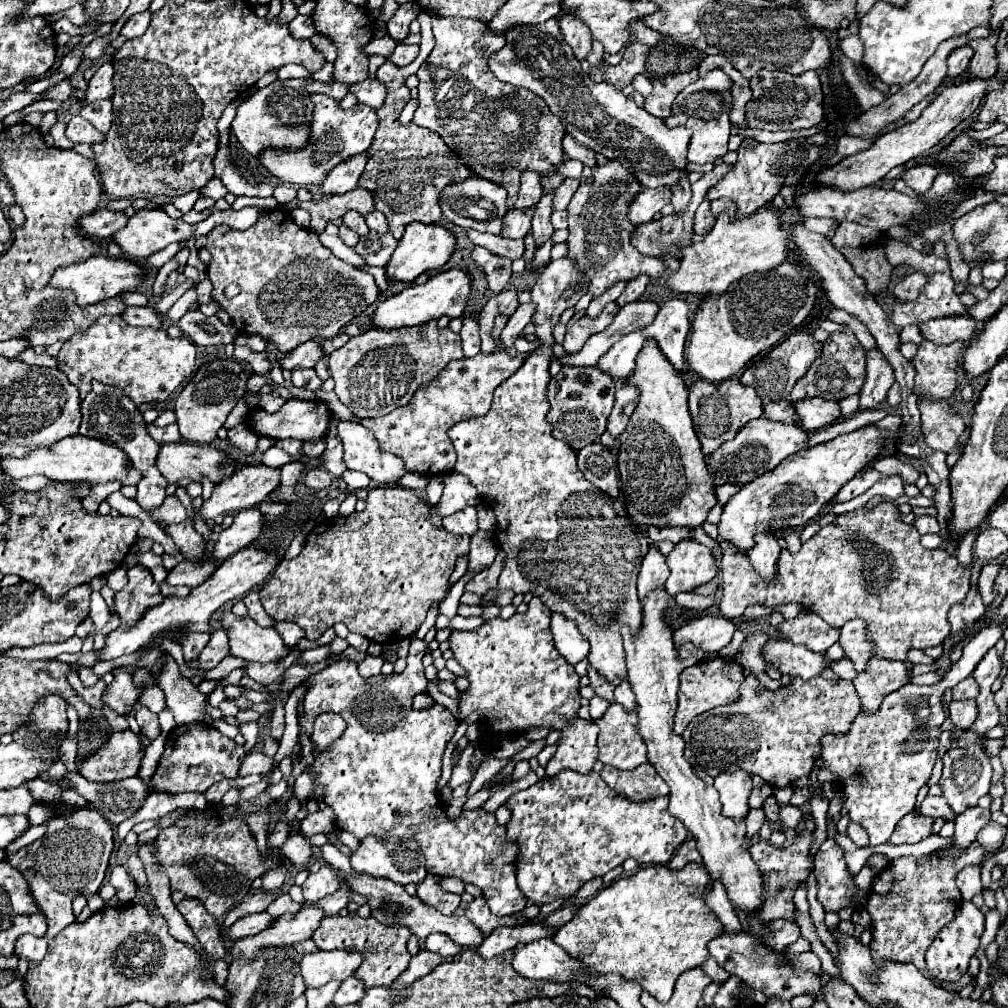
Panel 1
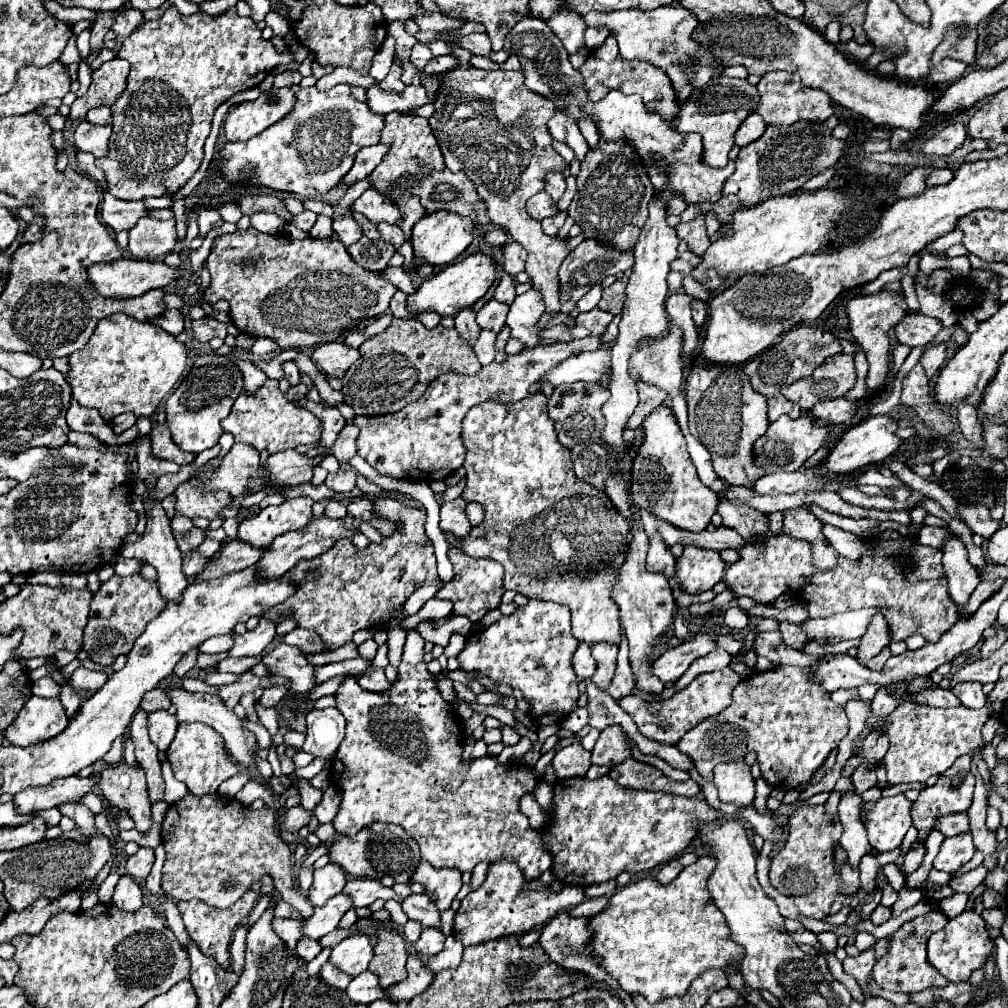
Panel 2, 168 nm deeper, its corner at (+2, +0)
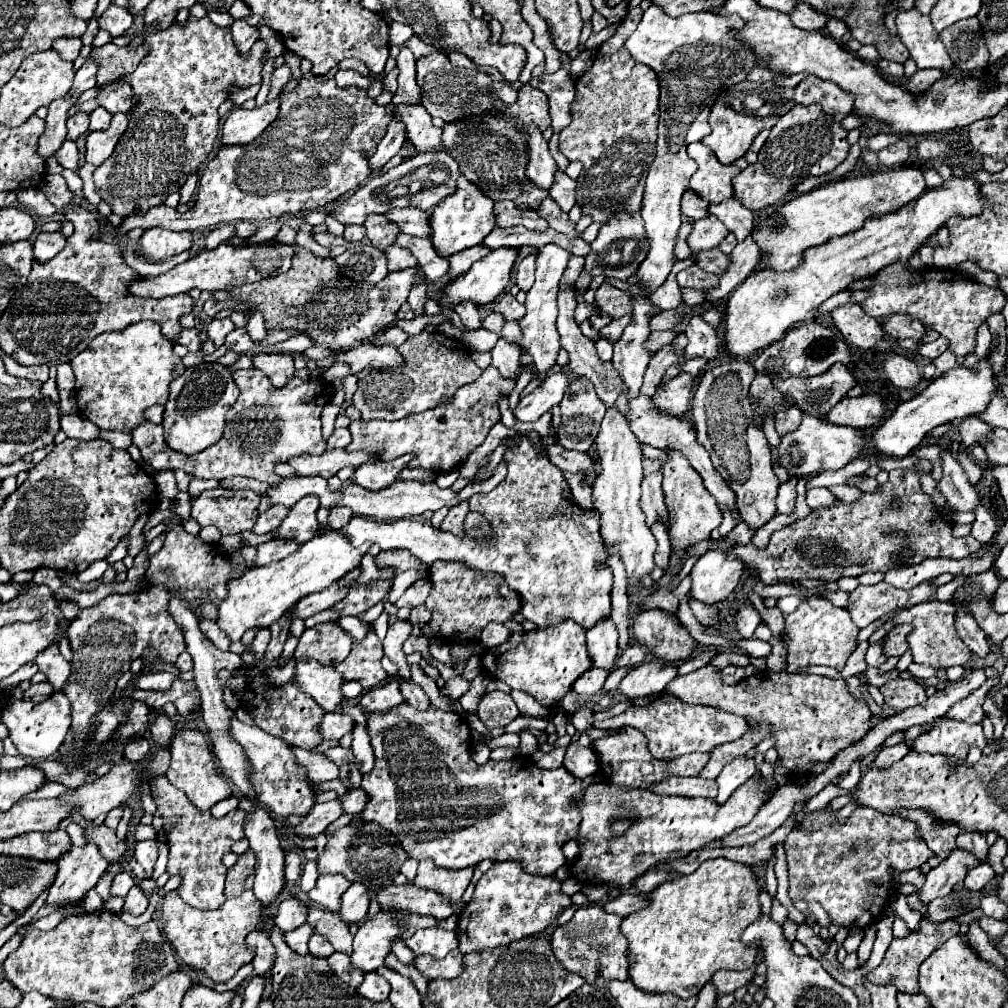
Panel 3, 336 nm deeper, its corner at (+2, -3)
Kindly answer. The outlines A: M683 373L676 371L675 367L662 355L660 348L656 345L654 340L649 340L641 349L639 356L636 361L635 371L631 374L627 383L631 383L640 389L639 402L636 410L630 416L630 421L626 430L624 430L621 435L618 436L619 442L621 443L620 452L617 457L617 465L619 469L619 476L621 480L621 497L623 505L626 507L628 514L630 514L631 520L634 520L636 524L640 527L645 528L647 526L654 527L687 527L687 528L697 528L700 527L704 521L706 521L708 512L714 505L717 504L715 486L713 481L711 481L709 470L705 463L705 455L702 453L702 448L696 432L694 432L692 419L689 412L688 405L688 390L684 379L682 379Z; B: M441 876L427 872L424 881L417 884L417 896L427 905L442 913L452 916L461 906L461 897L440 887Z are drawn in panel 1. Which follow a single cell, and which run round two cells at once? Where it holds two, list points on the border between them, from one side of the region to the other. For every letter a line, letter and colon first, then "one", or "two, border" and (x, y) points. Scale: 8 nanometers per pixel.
A: one
B: one

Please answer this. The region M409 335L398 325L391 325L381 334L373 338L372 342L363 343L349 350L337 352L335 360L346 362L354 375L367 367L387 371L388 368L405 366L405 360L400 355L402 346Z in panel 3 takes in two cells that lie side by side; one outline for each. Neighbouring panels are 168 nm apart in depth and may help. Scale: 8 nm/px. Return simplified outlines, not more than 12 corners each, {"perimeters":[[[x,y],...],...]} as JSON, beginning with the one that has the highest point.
{"perimeters":[[[391,325],[373,338],[373,346],[402,346],[409,335]],[[363,343],[335,354],[354,375],[405,366],[399,347]]]}

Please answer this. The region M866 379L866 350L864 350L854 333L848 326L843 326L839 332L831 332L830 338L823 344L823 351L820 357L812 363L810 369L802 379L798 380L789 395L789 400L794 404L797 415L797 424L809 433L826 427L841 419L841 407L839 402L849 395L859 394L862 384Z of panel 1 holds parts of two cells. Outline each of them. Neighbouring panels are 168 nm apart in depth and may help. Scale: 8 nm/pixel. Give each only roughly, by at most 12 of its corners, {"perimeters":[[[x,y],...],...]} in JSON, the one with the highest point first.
{"perimeters":[[[831,332],[789,395],[792,403],[859,394],[866,350]],[[813,397],[793,404],[809,433],[841,419],[839,401]]]}

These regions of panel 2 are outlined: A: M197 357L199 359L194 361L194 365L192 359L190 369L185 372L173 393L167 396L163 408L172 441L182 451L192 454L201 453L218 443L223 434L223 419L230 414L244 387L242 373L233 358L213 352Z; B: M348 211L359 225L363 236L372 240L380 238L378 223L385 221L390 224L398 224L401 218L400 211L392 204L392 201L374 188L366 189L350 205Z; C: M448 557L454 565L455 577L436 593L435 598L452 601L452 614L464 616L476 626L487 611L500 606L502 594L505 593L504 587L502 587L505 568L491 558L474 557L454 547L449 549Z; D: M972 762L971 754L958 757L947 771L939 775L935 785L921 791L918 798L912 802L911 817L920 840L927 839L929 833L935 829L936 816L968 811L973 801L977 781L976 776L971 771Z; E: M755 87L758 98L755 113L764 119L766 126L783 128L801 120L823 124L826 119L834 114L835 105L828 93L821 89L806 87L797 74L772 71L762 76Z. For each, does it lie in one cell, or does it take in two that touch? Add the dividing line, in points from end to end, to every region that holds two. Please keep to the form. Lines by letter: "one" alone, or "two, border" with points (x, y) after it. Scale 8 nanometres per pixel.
A: one
B: two, border (351, 212), (361, 212), (376, 224)
C: one
D: one
E: one

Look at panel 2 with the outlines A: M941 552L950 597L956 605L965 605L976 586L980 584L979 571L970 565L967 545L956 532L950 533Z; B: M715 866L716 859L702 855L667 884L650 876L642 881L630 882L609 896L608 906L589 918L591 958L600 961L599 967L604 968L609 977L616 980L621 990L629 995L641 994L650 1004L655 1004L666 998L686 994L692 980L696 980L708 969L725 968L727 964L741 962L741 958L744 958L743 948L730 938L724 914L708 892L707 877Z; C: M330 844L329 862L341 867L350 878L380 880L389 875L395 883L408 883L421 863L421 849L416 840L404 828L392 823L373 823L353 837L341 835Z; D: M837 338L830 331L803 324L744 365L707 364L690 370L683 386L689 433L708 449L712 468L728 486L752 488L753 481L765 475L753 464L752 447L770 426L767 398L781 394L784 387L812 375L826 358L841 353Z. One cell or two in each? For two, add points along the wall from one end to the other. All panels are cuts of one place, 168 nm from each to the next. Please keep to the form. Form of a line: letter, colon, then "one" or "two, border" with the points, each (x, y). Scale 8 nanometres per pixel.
A: one
B: one
C: one
D: two, border (742, 365), (743, 372), (747, 376), (751, 387), (766, 398)

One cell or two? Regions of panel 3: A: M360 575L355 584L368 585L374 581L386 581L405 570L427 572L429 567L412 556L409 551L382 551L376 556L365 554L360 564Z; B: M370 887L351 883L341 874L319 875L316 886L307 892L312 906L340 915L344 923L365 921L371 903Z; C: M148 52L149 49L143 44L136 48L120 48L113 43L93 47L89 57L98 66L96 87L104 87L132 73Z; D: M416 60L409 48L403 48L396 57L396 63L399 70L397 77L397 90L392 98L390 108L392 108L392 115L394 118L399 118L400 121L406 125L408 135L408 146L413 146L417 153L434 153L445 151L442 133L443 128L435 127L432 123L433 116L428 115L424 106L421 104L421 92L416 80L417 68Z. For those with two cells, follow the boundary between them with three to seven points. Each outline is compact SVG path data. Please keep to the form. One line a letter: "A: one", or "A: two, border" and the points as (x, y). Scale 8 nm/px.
A: two, border (375, 556), (375, 560), (382, 567), (390, 566), (395, 574)
B: two, border (351, 883), (341, 895), (340, 908), (337, 913)
C: one
D: two, border (420, 103), (403, 104), (392, 108)

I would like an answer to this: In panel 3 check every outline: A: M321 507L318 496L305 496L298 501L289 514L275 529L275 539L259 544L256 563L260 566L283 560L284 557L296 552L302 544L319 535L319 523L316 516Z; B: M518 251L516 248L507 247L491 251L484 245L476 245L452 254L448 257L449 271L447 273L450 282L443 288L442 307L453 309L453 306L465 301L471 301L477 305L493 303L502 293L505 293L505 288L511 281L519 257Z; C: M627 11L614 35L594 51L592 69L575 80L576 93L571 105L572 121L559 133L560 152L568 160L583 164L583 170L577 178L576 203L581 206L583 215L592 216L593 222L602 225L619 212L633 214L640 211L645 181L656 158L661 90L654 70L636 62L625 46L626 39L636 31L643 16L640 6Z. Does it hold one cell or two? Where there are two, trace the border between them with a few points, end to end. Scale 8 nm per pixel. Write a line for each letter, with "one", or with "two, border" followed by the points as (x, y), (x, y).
A: two, border (276, 538), (282, 536), (287, 539), (294, 539), (300, 545)
B: two, border (490, 250), (465, 273), (449, 283)
C: one

